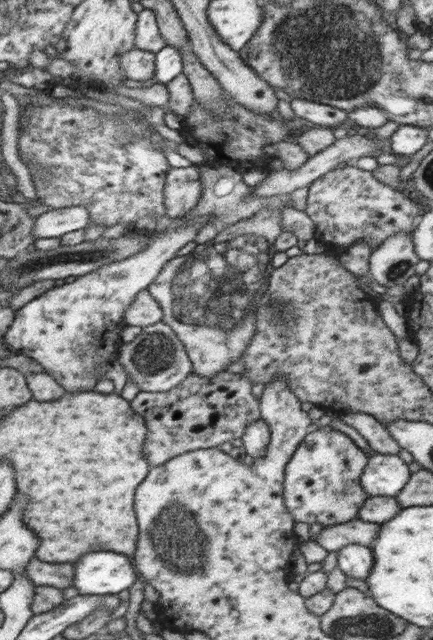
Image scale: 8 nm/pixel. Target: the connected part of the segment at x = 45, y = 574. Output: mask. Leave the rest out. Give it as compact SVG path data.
M37 557L26 566L26 577L35 586L48 585L63 590L74 585L74 567L70 563L46 563Z

